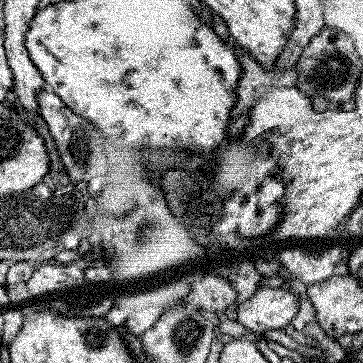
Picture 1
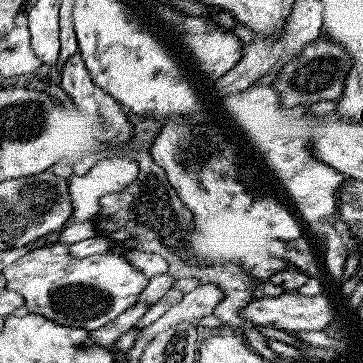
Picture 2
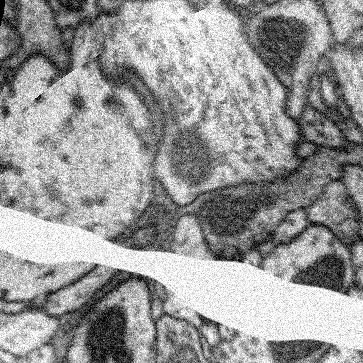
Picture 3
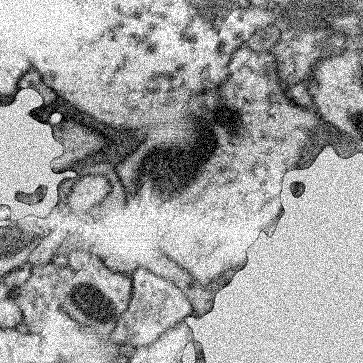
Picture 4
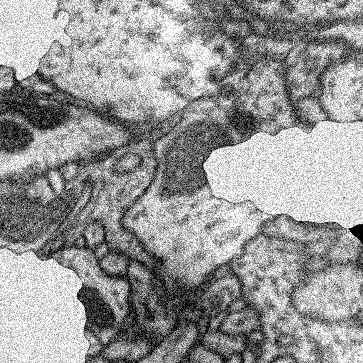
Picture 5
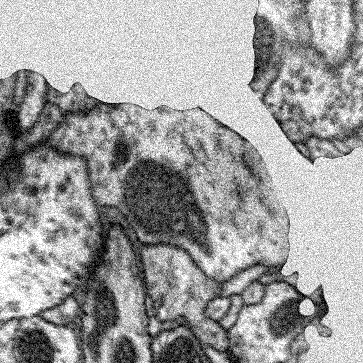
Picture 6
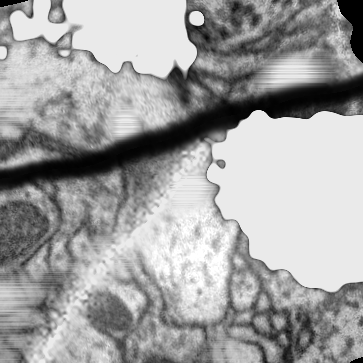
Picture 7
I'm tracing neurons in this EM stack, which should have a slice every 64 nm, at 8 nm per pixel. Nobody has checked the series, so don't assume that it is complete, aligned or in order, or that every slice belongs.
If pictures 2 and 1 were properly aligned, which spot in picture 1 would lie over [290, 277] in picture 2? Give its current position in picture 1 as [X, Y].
[274, 267]

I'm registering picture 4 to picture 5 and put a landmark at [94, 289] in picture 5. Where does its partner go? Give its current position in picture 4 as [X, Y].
[93, 285]

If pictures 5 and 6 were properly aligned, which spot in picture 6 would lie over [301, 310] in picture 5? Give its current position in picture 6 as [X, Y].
[341, 73]

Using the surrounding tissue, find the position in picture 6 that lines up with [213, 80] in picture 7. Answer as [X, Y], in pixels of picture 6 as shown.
[43, 121]

